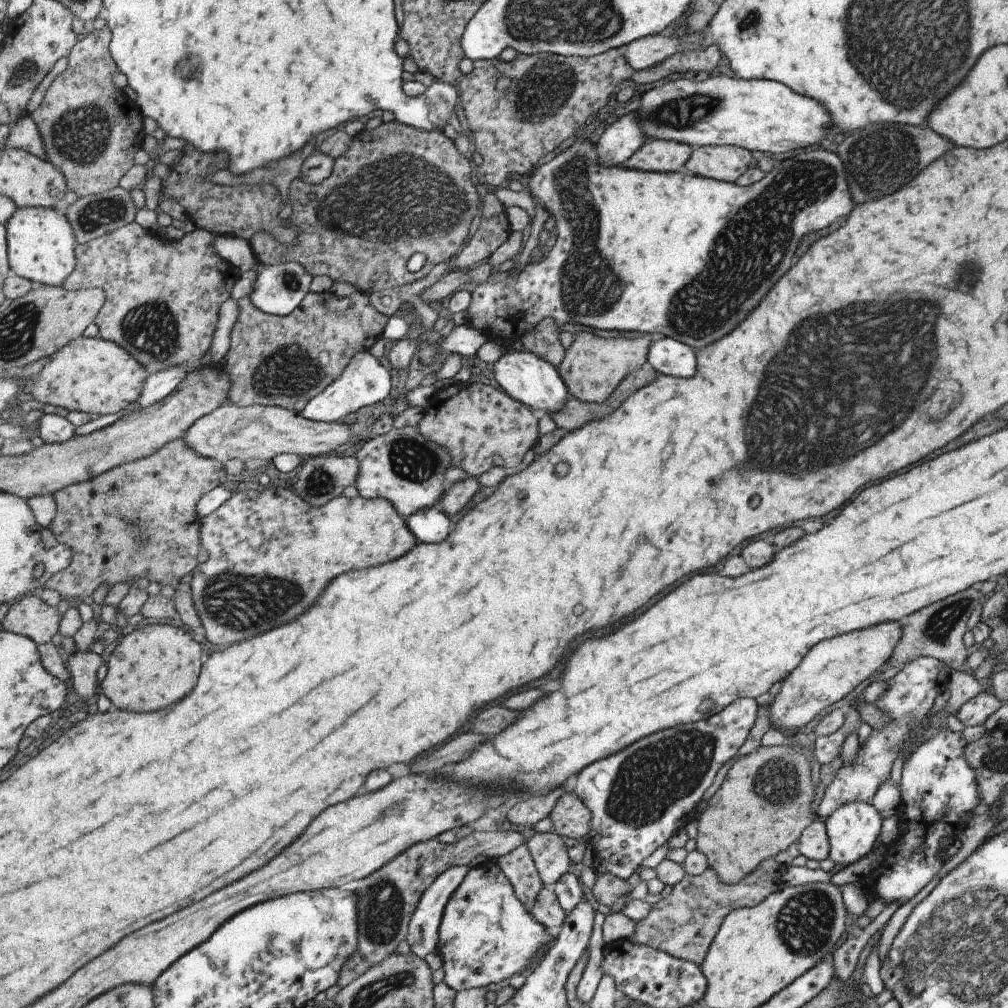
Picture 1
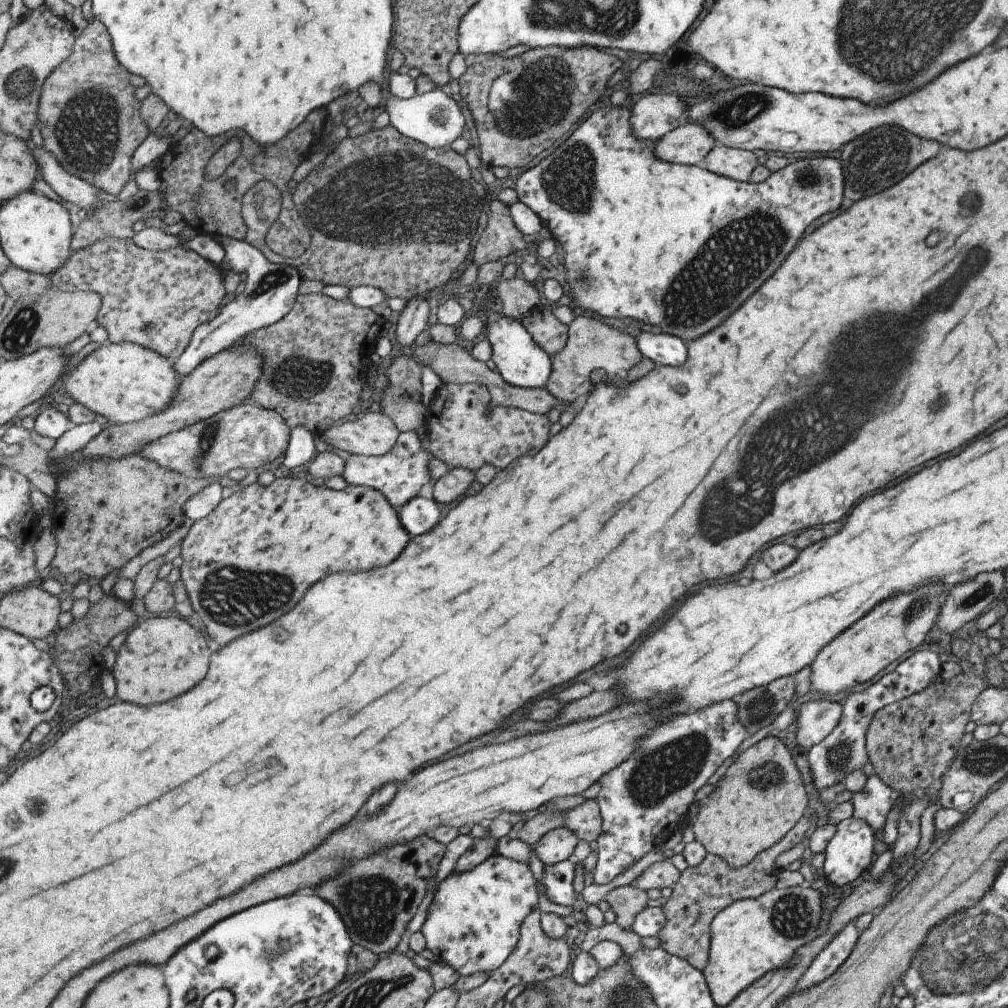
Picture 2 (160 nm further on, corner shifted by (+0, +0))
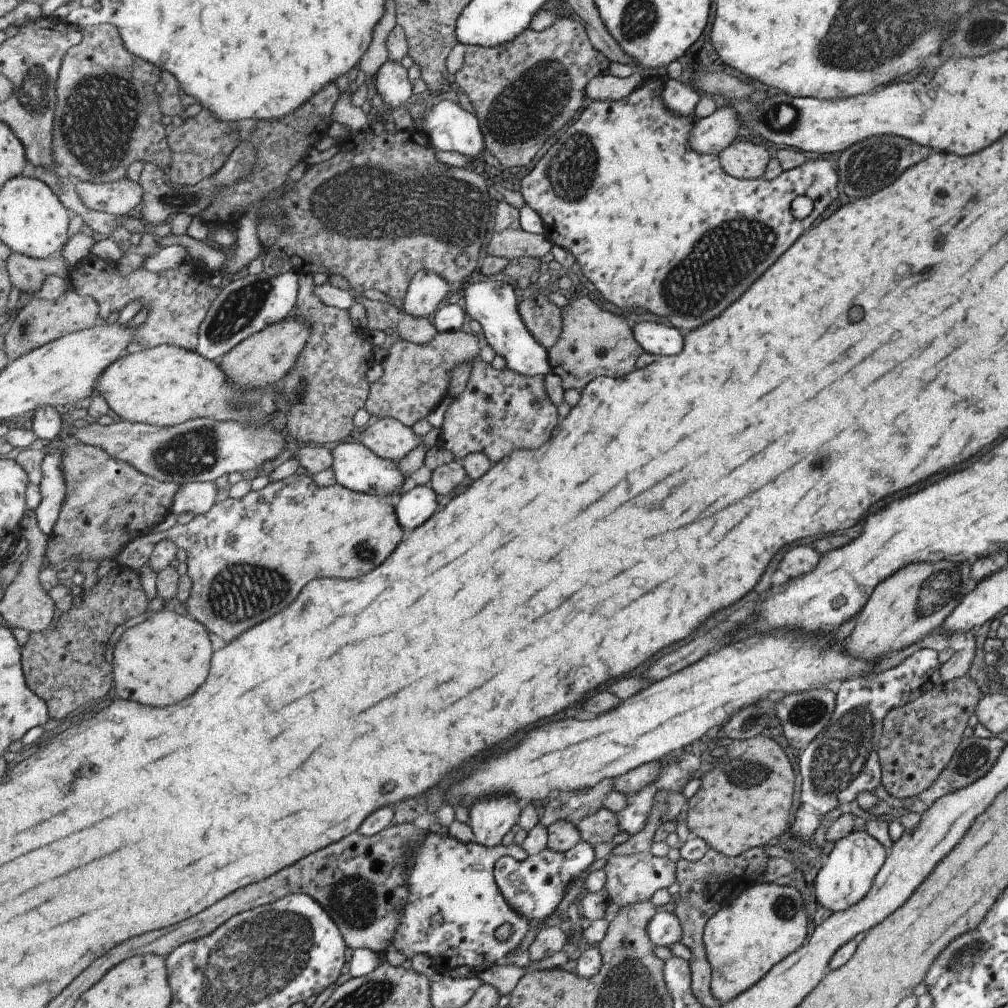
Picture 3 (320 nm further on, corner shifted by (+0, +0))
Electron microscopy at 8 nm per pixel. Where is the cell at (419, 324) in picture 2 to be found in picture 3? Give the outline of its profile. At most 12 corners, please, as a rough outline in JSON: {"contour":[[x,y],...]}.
{"contour":[[433,271],[414,276],[403,309],[416,317],[440,309],[453,284]]}

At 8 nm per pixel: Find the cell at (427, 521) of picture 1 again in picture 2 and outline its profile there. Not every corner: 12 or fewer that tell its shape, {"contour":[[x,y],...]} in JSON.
{"contour":[[419,494],[399,508],[413,536],[433,530],[441,518],[437,499]]}

